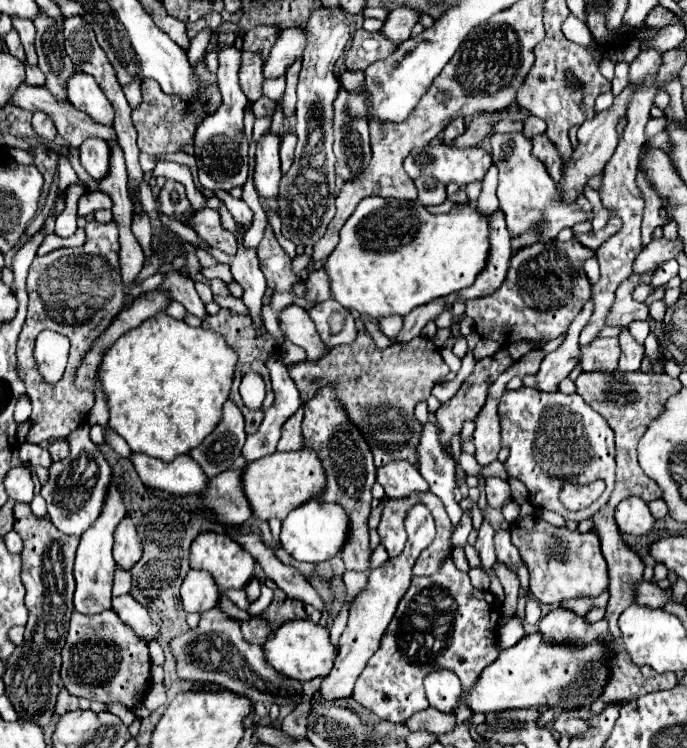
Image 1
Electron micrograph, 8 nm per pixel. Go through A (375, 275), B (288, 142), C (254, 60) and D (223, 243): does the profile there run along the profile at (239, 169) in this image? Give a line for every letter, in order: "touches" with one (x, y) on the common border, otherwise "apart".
A: apart
B: apart
C: touches (238, 79)
D: apart

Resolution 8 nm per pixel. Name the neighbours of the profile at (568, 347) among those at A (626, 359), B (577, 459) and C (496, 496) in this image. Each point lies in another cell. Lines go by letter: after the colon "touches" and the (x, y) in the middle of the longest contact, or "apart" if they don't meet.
A: apart
B: touches (545, 391)
C: apart

